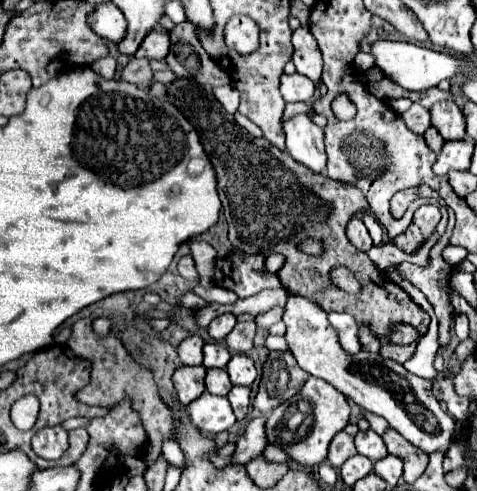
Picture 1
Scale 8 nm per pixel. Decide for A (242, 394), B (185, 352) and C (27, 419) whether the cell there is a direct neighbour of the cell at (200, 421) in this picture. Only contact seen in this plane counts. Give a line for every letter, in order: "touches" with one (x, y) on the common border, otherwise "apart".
A: touches (232, 408)
B: apart
C: apart

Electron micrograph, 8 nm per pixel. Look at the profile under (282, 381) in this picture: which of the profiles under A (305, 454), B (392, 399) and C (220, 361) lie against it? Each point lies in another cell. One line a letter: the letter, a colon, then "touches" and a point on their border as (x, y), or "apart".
A: touches (291, 398)
B: touches (299, 365)
C: apart

